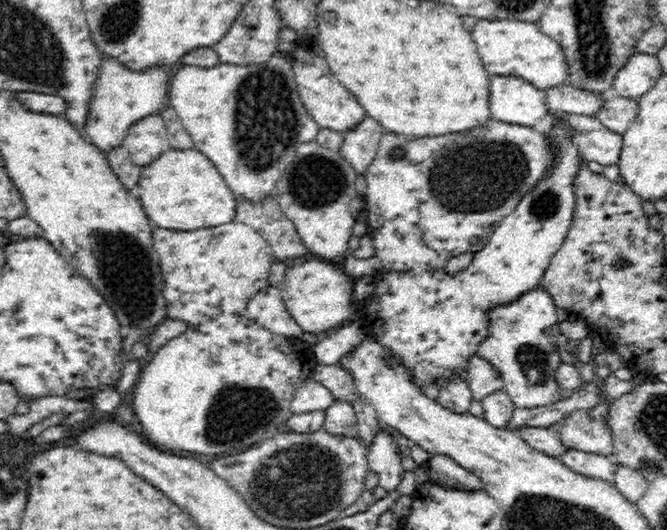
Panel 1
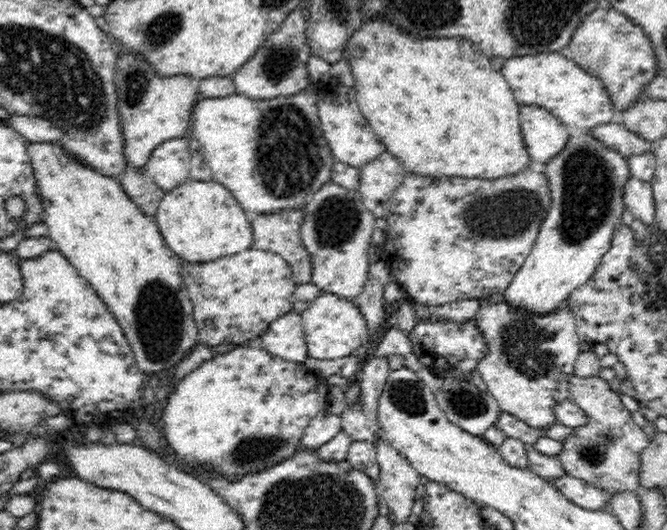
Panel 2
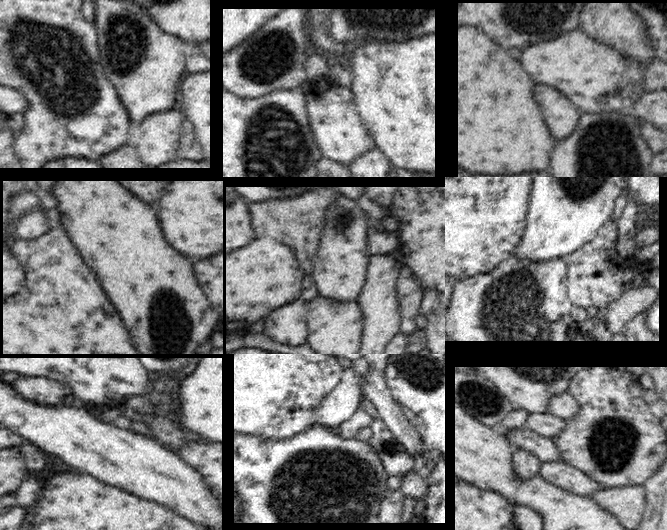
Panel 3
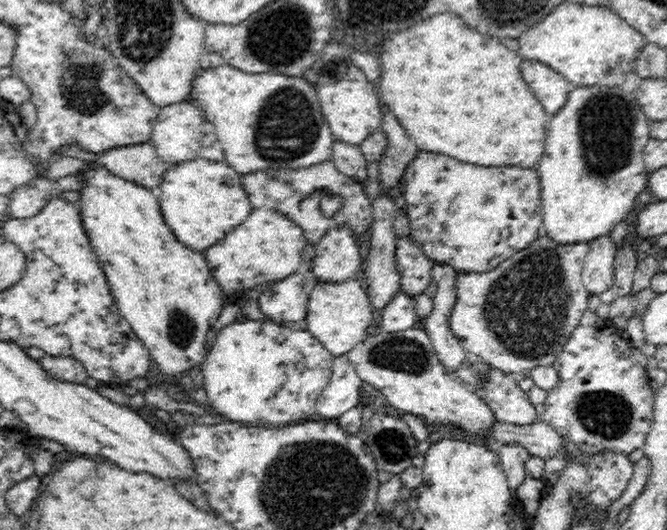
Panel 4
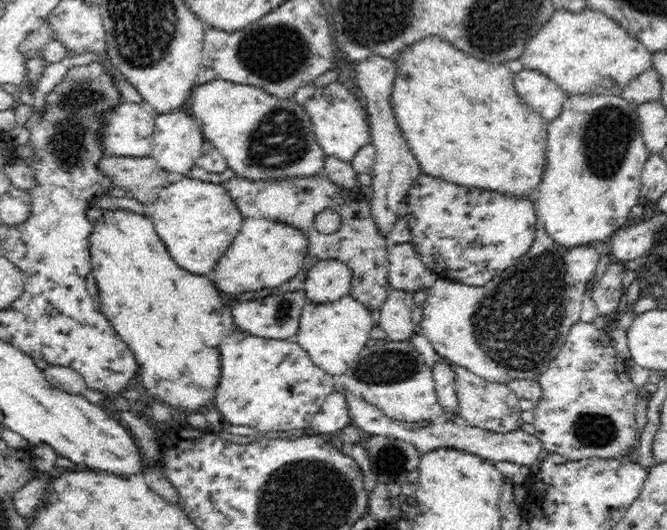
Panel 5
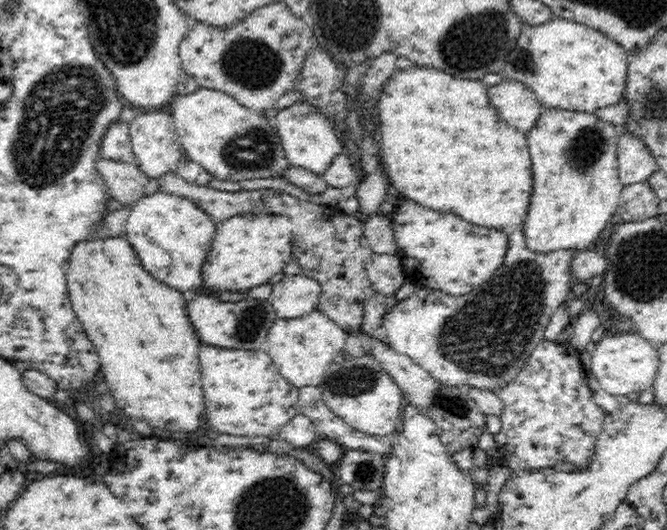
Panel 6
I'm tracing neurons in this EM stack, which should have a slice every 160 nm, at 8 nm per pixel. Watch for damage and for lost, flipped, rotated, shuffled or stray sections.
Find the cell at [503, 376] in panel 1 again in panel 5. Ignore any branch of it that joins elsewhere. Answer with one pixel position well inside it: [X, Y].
[513, 328]

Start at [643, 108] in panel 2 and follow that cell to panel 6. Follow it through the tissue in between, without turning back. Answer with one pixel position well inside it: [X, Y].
[636, 165]

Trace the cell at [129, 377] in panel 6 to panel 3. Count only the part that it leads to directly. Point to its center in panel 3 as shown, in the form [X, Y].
[116, 233]

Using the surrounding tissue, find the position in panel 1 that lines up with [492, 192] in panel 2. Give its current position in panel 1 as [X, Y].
[470, 156]

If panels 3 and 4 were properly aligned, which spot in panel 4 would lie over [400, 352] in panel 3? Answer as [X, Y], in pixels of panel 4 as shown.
[402, 327]

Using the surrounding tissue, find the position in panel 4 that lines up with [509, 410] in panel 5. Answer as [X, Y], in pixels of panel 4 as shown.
[514, 395]

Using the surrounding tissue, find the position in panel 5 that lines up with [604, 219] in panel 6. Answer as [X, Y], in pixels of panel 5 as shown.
[629, 200]

